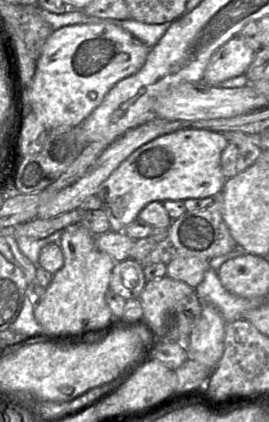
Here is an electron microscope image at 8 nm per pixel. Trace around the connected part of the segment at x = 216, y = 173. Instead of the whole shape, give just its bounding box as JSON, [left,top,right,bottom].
[96,128,229,232]

